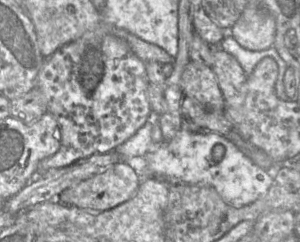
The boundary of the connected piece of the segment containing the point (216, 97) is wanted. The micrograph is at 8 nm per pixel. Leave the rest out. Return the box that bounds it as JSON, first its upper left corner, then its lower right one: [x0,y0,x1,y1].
[181,61,225,111]

